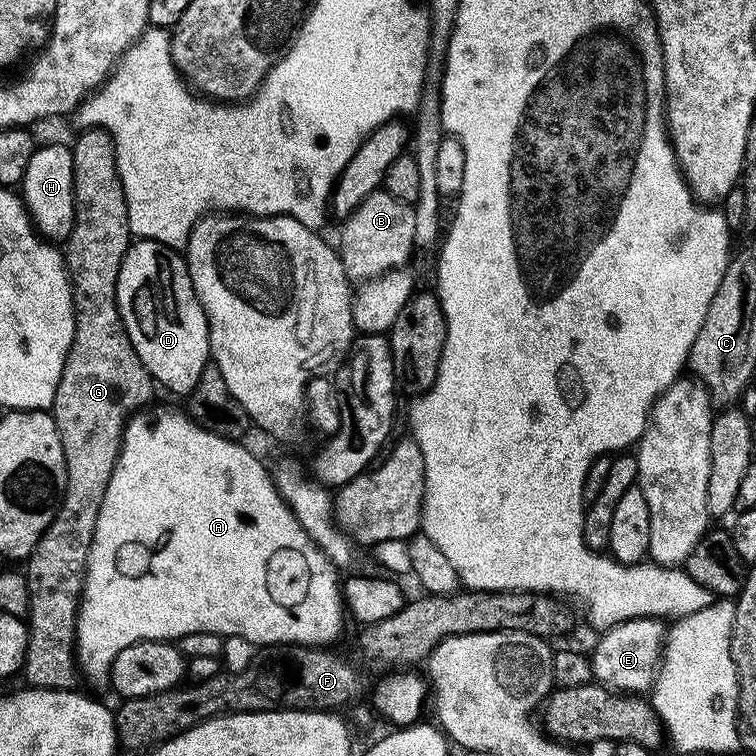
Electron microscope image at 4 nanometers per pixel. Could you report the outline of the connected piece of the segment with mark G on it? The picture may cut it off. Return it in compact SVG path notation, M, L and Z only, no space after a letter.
M86 128L79 133L81 136L76 141L71 141L72 161L74 162L74 202L76 203L76 213L74 214L74 226L71 234L68 235L66 247L63 249L64 262L68 265L68 277L72 283L72 301L76 311L76 325L74 326L74 338L68 351L68 357L62 370L62 378L58 382L58 390L54 394L54 402L50 409L54 422L58 426L58 434L62 438L62 450L66 458L66 490L60 498L60 508L56 512L54 522L42 534L38 546L34 546L31 556L26 561L26 575L28 577L28 614L26 623L28 626L28 645L26 646L26 658L22 676L25 676L27 683L34 688L67 688L69 690L77 687L78 665L76 662L76 615L80 609L80 593L84 590L84 575L88 569L88 559L90 558L90 546L94 542L94 526L100 517L102 510L102 498L106 494L106 486L112 477L112 471L116 465L116 460L120 457L120 443L124 440L124 425L128 422L128 417L134 412L141 411L144 404L152 396L154 381L152 375L146 370L126 334L126 326L120 317L118 310L118 270L122 266L122 258L126 254L130 241L133 239L132 231L128 228L128 207L126 206L126 194L122 186L122 178L118 174L118 158L116 157L116 147L114 138L105 128Z

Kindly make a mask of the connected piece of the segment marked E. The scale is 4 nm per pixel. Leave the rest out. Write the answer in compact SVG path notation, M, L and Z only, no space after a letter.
M650 617L634 618L621 624L615 624L613 628L607 629L601 636L604 637L597 642L596 649L590 652L592 675L595 683L603 684L604 687L621 694L647 693L653 687L660 658L664 651L664 642L666 639L665 621Z

